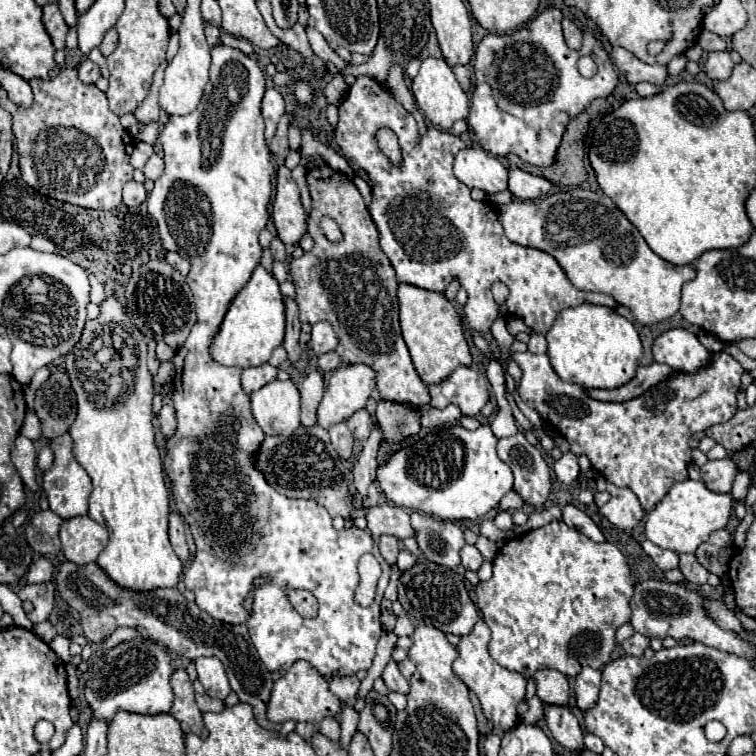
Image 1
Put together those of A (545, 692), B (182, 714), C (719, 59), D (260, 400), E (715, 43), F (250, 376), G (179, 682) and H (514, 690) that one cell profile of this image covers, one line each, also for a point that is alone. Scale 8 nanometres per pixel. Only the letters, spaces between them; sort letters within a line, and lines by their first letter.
A
B G
C
D
E
F
H

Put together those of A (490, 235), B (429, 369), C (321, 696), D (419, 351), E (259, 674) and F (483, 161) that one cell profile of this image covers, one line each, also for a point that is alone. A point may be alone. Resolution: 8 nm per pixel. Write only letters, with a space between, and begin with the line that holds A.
A
B D
C
E
F

